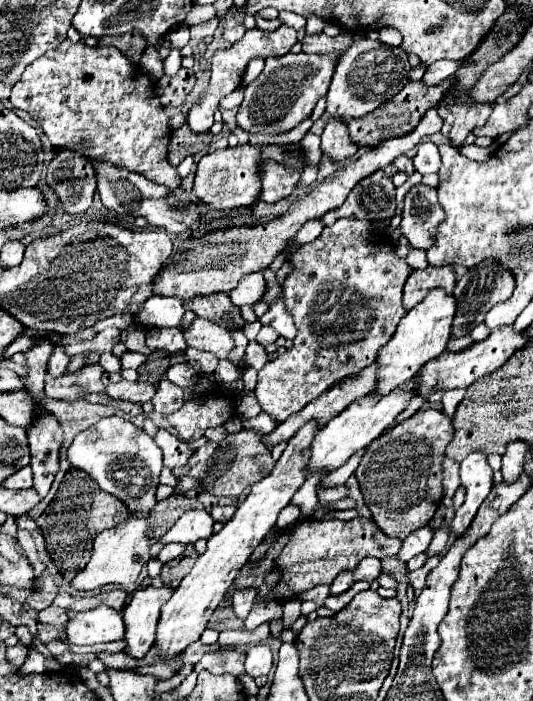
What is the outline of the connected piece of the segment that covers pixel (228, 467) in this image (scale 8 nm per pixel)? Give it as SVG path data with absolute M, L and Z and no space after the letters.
M241 429L237 433L227 435L221 445L215 441L207 441L203 447L199 447L193 457L181 465L175 467L173 473L175 477L197 477L201 481L201 487L213 495L227 495L227 497L237 497L241 495L247 487L255 485L263 477L269 475L269 471L275 467L275 459L271 457L271 449L261 443L261 435L255 429Z

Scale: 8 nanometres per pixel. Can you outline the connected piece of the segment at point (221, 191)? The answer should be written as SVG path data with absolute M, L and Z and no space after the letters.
M245 143L245 145L237 145L237 147L227 147L227 149L219 149L219 151L211 151L207 155L201 157L201 161L197 163L197 173L195 173L195 195L205 201L211 203L213 209L219 211L233 211L235 213L243 213L249 211L253 203L259 201L259 173L257 173L257 161L263 157L273 157L277 161L287 161L289 165L297 165L297 167L305 167L305 161L301 163L293 163L289 159L285 159L283 149L279 145L267 145L265 149L259 149Z

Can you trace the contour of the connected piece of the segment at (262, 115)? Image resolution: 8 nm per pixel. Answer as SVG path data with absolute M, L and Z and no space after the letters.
M287 53L283 57L265 59L265 69L245 87L245 99L237 111L237 125L247 133L285 133L297 127L313 113L319 97L329 89L329 81L339 55L307 55Z

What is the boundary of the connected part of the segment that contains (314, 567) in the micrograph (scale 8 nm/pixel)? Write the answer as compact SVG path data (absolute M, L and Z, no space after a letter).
M355 517L351 521L299 519L271 539L263 557L247 561L233 585L237 591L255 589L255 601L289 601L315 585L333 583L341 571L353 571L363 557L383 559L387 555L397 555L399 549L399 539L387 537L371 519L365 517Z

